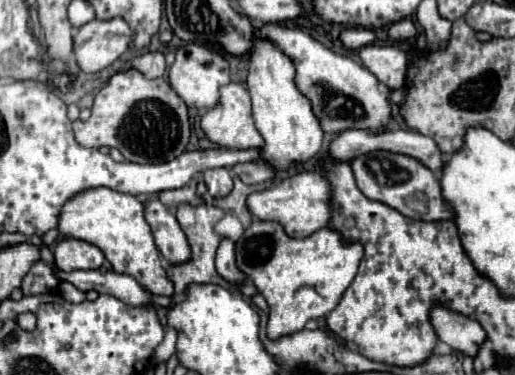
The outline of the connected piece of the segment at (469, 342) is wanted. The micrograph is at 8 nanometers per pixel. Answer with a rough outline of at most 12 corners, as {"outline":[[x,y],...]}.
{"outline":[[444,306],[430,312],[442,342],[476,356],[486,332]]}

